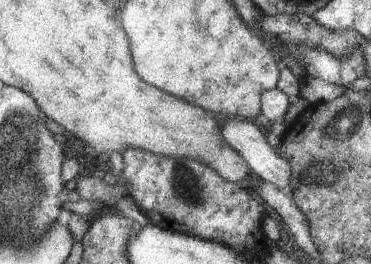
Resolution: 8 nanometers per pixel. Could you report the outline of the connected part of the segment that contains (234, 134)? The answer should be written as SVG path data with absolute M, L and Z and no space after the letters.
M222 118L223 139L243 156L260 180L275 184L291 196L290 163L274 150L262 130L248 119Z

